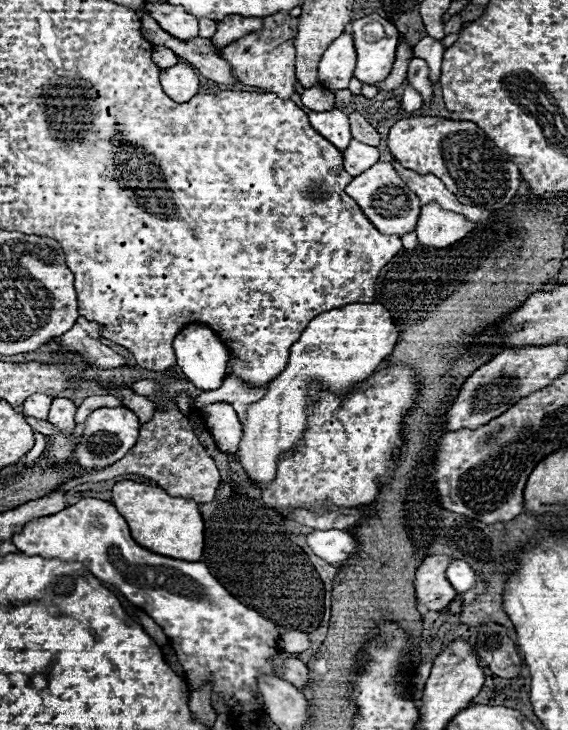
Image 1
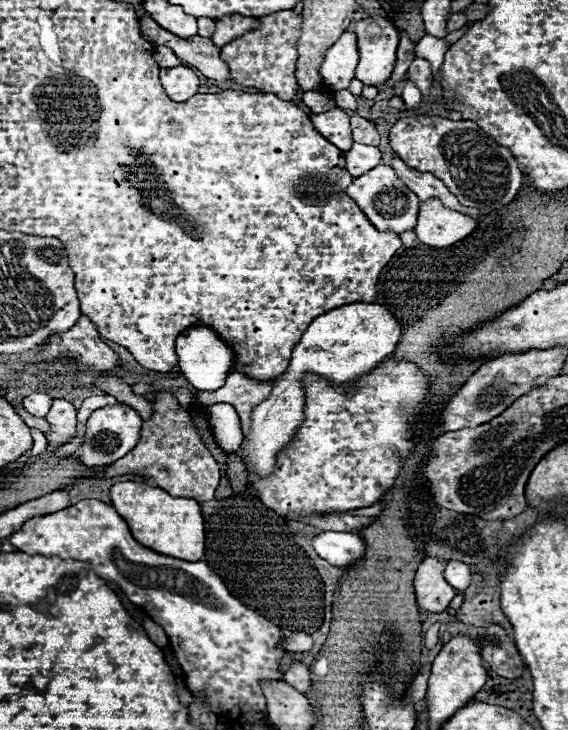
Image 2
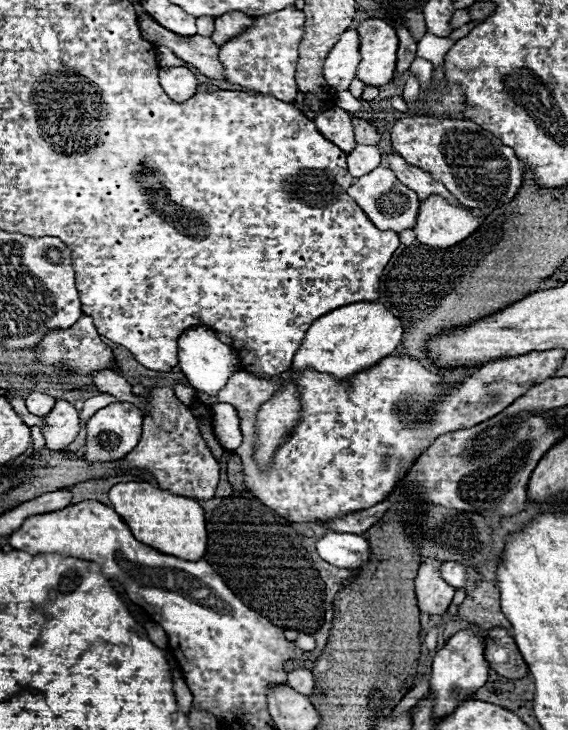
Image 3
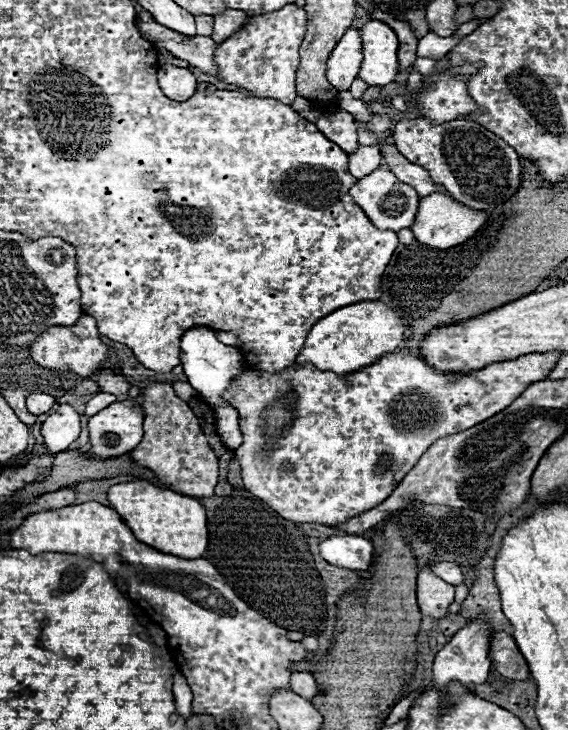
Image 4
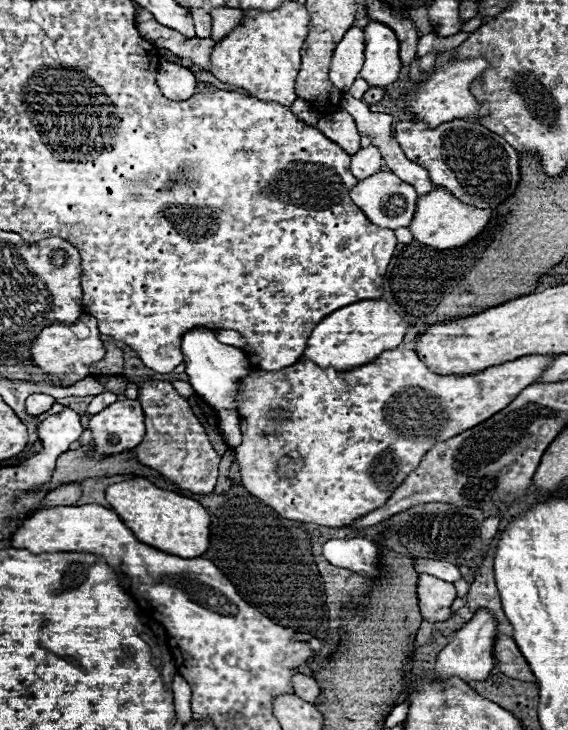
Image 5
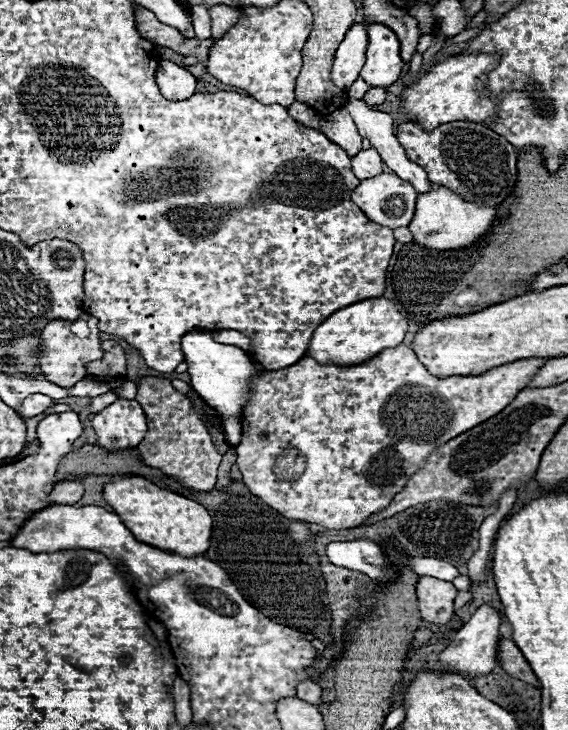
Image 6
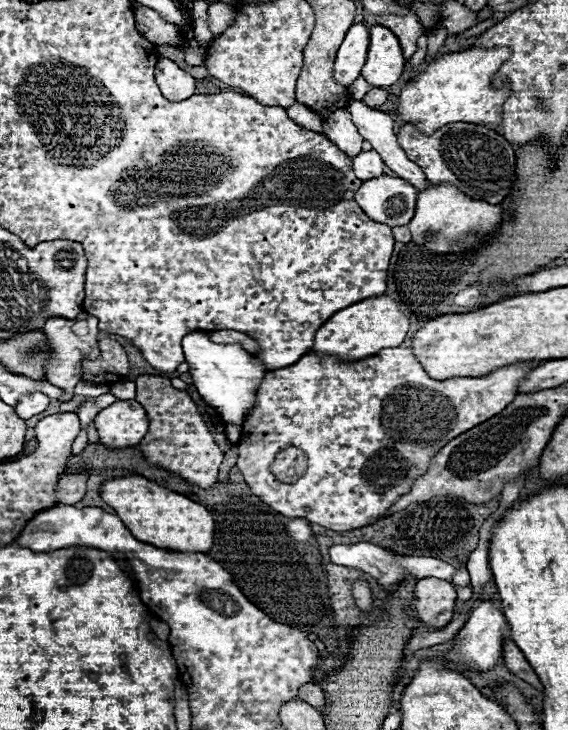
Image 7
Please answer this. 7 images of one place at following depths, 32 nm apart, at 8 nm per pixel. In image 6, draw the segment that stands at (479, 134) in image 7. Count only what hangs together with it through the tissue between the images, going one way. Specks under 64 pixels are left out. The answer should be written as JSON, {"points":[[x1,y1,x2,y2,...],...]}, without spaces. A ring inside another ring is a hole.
{"points":[[404,122,396,128,396,138,406,156,428,172,432,184,446,186,464,200,494,208,514,190,518,178,516,150,502,136,482,124,448,122,426,132,416,122]]}

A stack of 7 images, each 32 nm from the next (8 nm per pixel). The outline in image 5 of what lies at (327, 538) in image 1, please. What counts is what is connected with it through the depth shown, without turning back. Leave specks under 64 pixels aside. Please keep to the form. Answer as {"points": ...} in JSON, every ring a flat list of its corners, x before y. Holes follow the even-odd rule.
{"points":[[332,538,322,544,322,556,338,566,368,576,378,574,378,550,372,540,366,538]]}

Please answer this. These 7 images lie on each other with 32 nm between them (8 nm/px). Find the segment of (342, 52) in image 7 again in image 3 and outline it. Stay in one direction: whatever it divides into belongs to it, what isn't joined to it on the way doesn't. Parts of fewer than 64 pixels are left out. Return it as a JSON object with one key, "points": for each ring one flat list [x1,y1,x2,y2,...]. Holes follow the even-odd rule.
{"points":[[346,30,334,48,328,52,324,62,326,84,334,90,348,90,350,82,356,78,356,66,360,62,360,42,356,30]]}

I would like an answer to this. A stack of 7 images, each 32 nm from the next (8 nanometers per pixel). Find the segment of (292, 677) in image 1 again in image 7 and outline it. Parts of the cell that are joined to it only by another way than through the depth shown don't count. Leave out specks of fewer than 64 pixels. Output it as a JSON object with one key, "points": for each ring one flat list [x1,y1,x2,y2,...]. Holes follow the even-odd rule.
{"points":[[308,682,308,684,302,684,300,686,300,698,308,704,312,704,314,708,322,708,324,706,324,692,318,684,314,682]]}

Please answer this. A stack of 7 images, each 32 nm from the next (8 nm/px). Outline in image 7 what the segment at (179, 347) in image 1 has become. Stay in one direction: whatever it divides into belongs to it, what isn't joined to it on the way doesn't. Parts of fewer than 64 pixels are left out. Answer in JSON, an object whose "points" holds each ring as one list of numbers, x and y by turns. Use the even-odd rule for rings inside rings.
{"points":[[192,332,182,340,186,362,190,366,192,384,198,394,216,408,226,422,242,424,250,404,256,398,256,386,266,374,266,366,252,354,248,354,240,344,216,344,210,340,210,332]]}

